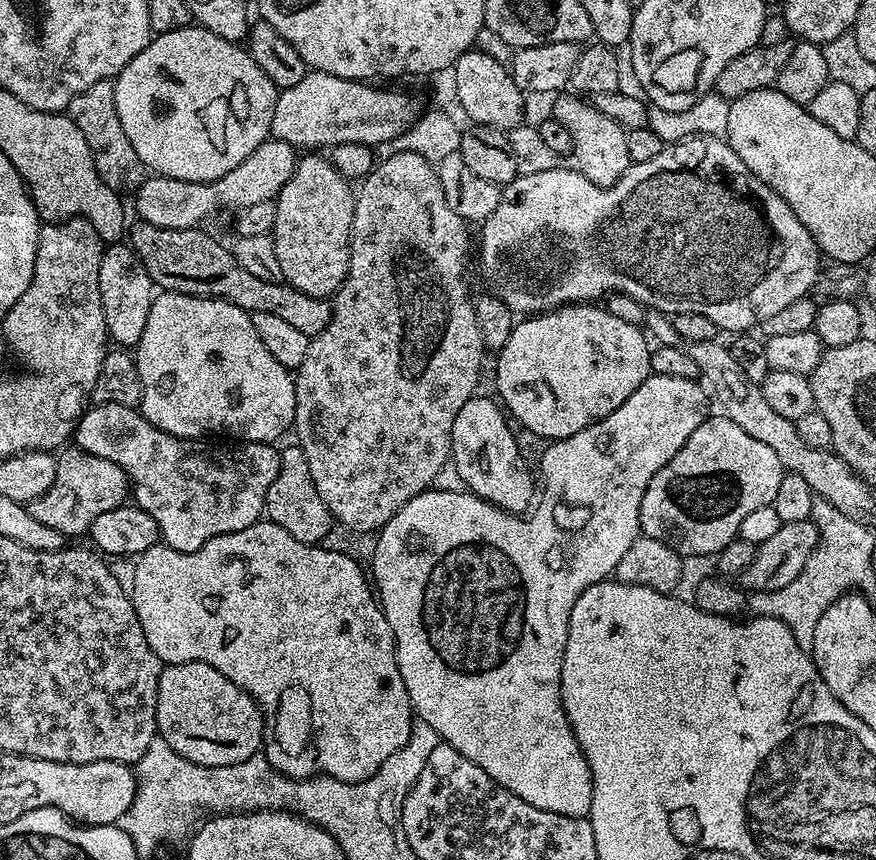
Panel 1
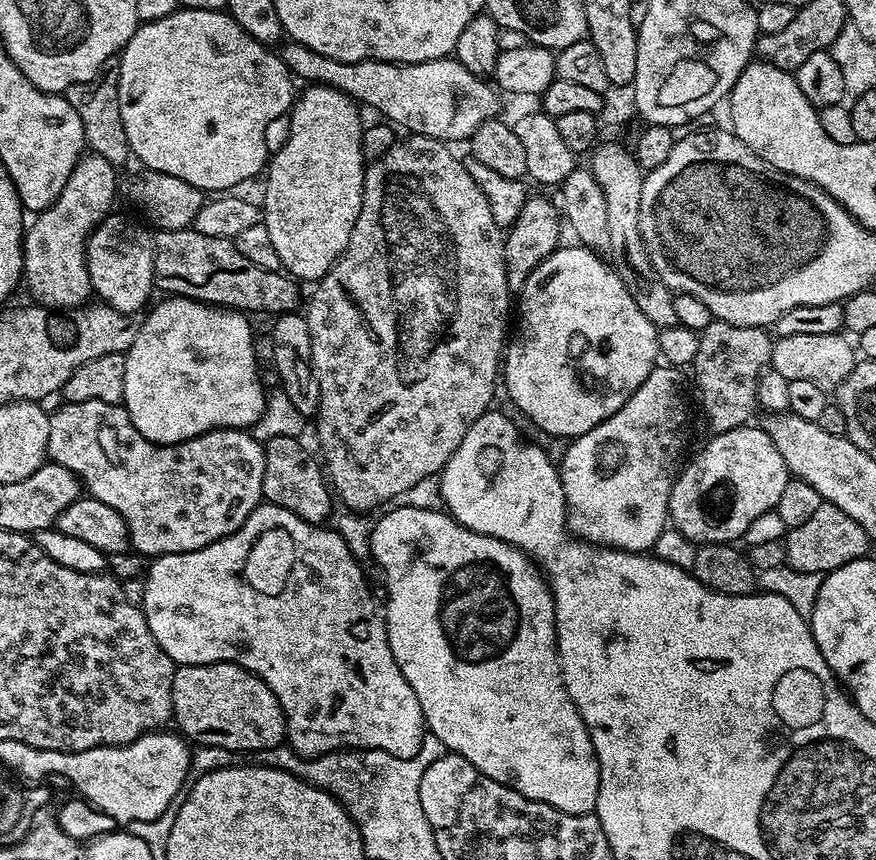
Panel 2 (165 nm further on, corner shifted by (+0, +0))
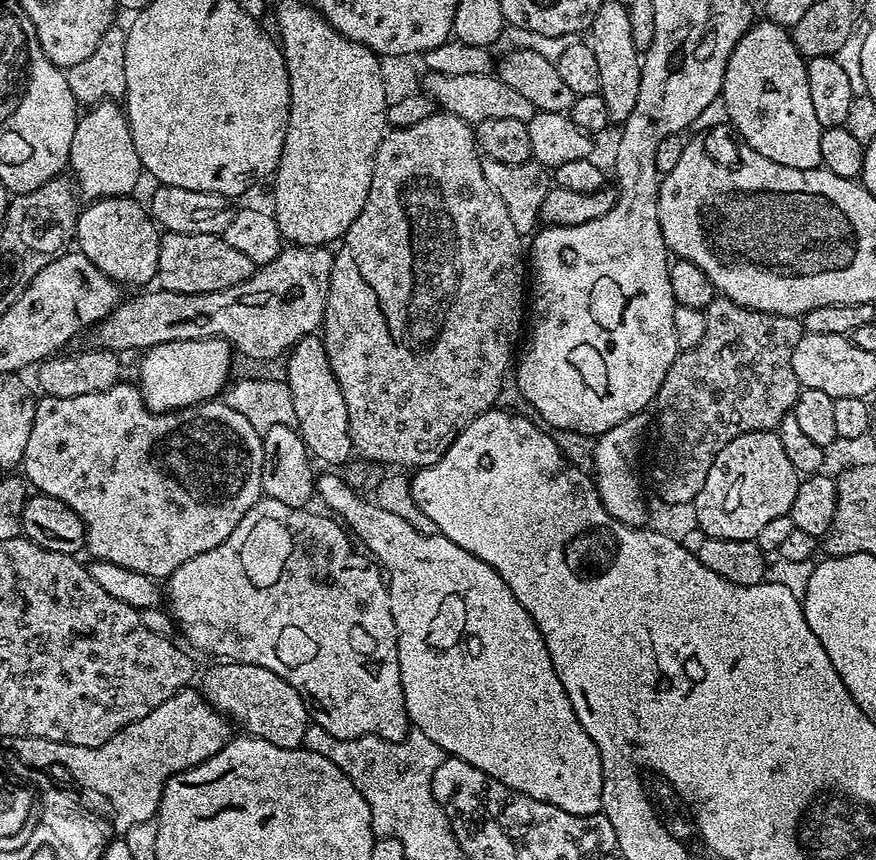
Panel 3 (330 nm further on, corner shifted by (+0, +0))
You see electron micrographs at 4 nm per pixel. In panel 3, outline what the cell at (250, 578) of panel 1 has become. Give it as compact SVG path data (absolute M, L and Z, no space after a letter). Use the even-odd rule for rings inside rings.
M261 498L244 515L242 522L234 526L234 534L230 534L226 542L214 546L214 550L206 550L182 562L182 566L178 566L178 570L174 570L172 575L167 577L168 600L172 603L172 616L180 623L185 638L194 647L216 656L212 658L227 658L237 664L262 666L266 670L274 670L278 678L290 682L290 686L298 690L298 694L308 705L311 719L318 726L322 726L322 730L334 734L334 738L345 740L359 736L380 736L383 740L403 740L410 731L410 721L402 694L402 678L398 670L398 638L394 618L390 614L390 598L385 573L363 551L360 553L352 549L353 541L349 533L331 515L319 516L316 512L308 511L312 510L307 507L291 508L277 500Z

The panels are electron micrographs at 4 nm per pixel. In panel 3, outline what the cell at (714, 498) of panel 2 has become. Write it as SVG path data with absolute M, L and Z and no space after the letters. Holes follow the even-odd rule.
M747 432L722 446L694 501L697 526L707 537L755 540L758 530L774 518L791 513L802 476L782 448L777 433Z

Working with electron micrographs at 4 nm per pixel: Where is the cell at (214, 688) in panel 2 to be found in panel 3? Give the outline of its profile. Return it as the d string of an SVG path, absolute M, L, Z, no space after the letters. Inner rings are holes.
M216 662L204 676L202 695L211 708L227 718L233 725L241 724L249 736L261 736L266 742L283 748L299 748L310 723L310 709L304 700L274 670L253 664Z

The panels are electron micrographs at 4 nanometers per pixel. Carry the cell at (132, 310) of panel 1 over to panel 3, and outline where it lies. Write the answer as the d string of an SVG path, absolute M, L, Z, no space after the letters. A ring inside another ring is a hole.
M131 195L126 196L107 196L101 200L93 200L87 206L88 208L79 209L78 215L74 220L74 244L78 251L90 258L90 262L94 262L94 266L98 266L98 270L102 270L102 274L106 274L111 280L116 281L117 285L124 284L144 284L140 286L148 286L152 279L156 276L156 271L162 268L162 232L153 222L149 215L149 211L145 205L139 204L138 201L132 200Z

